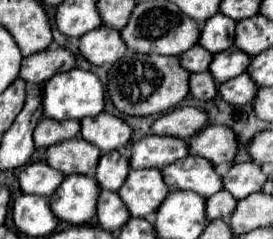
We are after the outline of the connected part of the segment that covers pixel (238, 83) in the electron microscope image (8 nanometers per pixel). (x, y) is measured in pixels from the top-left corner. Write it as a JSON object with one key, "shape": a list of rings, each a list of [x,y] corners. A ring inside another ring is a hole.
{"shape":[[[245,73],[219,85],[219,97],[225,103],[233,103],[233,105],[247,105],[247,103],[251,103],[253,91],[257,91],[257,87],[253,87],[253,81]]]}

